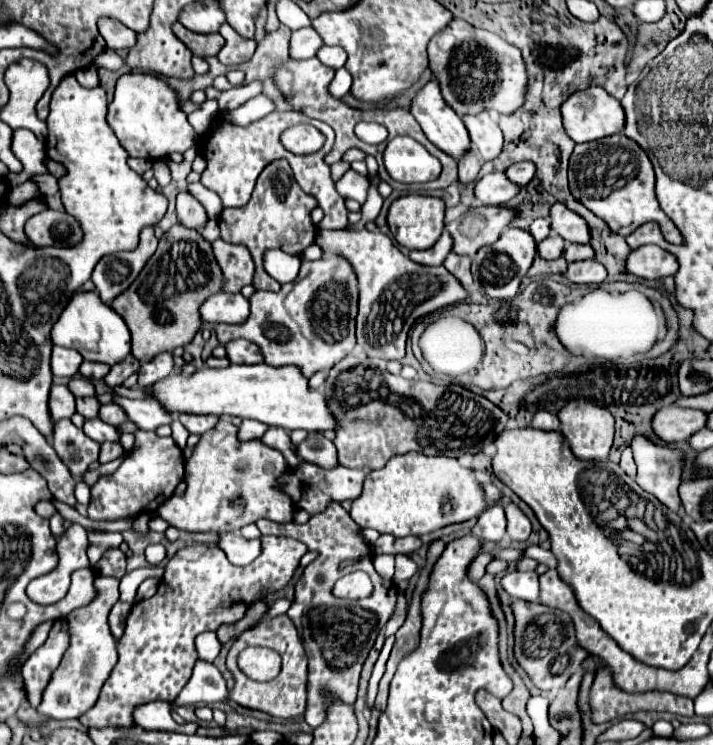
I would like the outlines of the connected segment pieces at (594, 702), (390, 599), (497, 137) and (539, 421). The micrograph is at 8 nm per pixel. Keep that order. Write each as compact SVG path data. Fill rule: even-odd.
M603 668L597 672L595 676L595 682L593 682L593 688L591 688L591 708L593 708L593 720L597 724L601 722L609 722L613 718L621 718L621 716L627 716L627 714L633 714L633 712L639 712L639 710L657 710L657 712L673 712L673 714L679 714L679 716L693 716L693 700L689 698L683 698L683 696L675 696L671 692L639 692L639 694L633 694L633 692L625 692L621 690L615 682L613 682L613 674L609 668Z
M329 506L325 514L317 514L309 518L305 524L279 524L269 520L257 522L261 534L273 534L273 536L289 536L295 540L301 540L307 544L309 550L317 550L319 558L311 562L301 580L295 584L295 600L289 608L287 616L293 620L295 628L299 630L299 636L303 640L305 652L308 658L308 684L307 684L307 712L305 722L311 728L317 728L325 722L325 706L329 698L337 698L345 704L353 704L357 698L357 682L361 674L361 666L373 648L373 642L377 634L385 628L387 620L393 614L395 600L397 600L397 586L393 582L383 580L369 558L369 546L359 536L359 526L351 520L349 512L337 506ZM361 558L357 564L341 568L345 560ZM363 570L371 576L373 592L365 600L341 600L333 596L333 586L339 578L343 578L347 572Z
M481 112L477 116L463 116L463 122L471 134L473 146L479 150L483 160L495 160L503 148L503 134L497 122L487 114Z
M539 410L533 416L533 428L539 428L539 430L559 430L559 418L557 418L557 414L551 414L547 410Z

